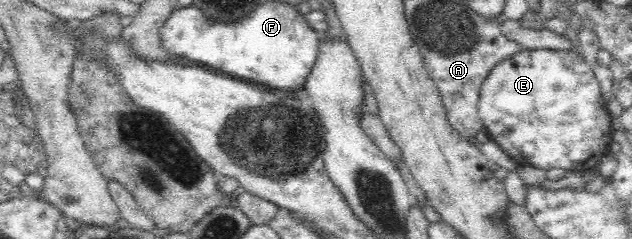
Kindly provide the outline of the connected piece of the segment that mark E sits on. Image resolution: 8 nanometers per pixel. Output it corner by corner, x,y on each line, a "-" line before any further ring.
527,49
501,66
495,66
482,84
479,114
491,140
495,141
517,166
535,166
541,170
563,168
571,172
599,170
601,158
610,154
613,116
595,74
579,53

